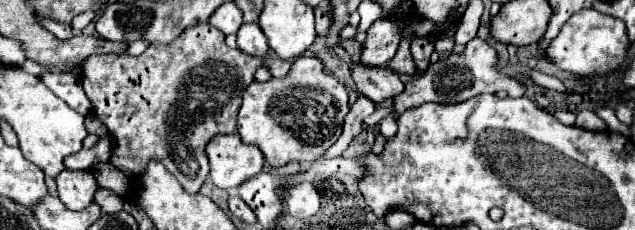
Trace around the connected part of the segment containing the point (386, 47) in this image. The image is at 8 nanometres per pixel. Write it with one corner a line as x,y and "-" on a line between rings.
375,21
367,29
361,63
365,67
383,67
397,51
399,27
391,21

